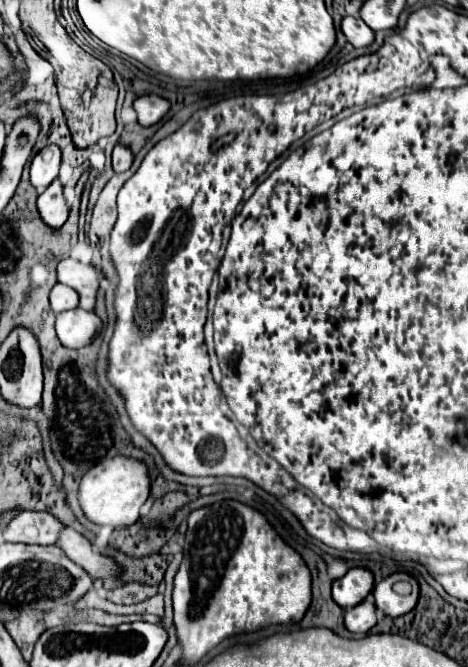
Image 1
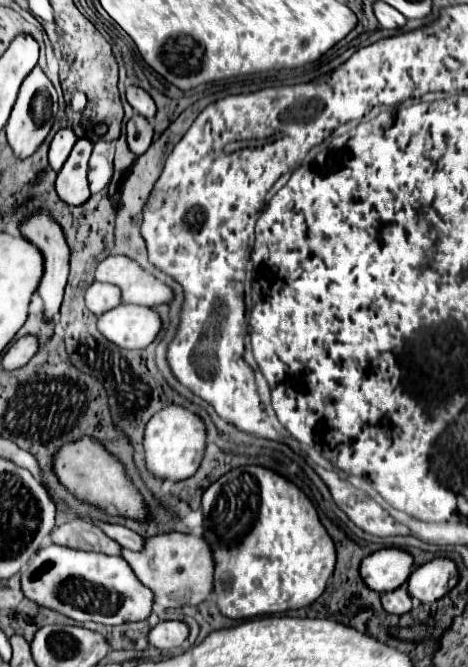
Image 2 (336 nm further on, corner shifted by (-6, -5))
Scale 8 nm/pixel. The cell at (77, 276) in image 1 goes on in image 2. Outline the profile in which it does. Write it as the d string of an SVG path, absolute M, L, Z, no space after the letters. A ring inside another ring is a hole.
M107 256L97 266L95 280L119 286L123 292L123 302L129 304L161 306L173 300L173 290L165 282L157 280L145 268L139 268L139 264L127 256Z

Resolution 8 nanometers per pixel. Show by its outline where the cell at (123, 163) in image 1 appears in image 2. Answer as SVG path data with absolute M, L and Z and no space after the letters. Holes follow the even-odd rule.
M135 114L127 122L127 144L135 156L141 156L153 140L153 126L143 116Z

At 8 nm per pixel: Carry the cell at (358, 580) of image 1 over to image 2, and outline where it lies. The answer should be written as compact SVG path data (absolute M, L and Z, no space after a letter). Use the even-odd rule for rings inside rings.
M381 548L361 562L361 576L375 592L397 590L411 574L413 556L401 548Z

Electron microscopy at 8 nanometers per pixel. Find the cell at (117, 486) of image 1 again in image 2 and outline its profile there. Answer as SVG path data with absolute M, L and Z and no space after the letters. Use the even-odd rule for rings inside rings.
M177 404L165 406L149 420L145 428L147 468L155 476L171 480L185 480L193 476L205 456L205 448L207 448L207 430L203 420L183 406Z

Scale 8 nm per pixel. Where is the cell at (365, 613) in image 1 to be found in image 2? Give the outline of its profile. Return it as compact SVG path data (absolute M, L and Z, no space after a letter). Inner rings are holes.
M403 584L401 588L397 588L393 592L385 592L381 596L381 600L383 600L383 608L389 614L405 614L413 608L413 598L407 592L407 584Z

